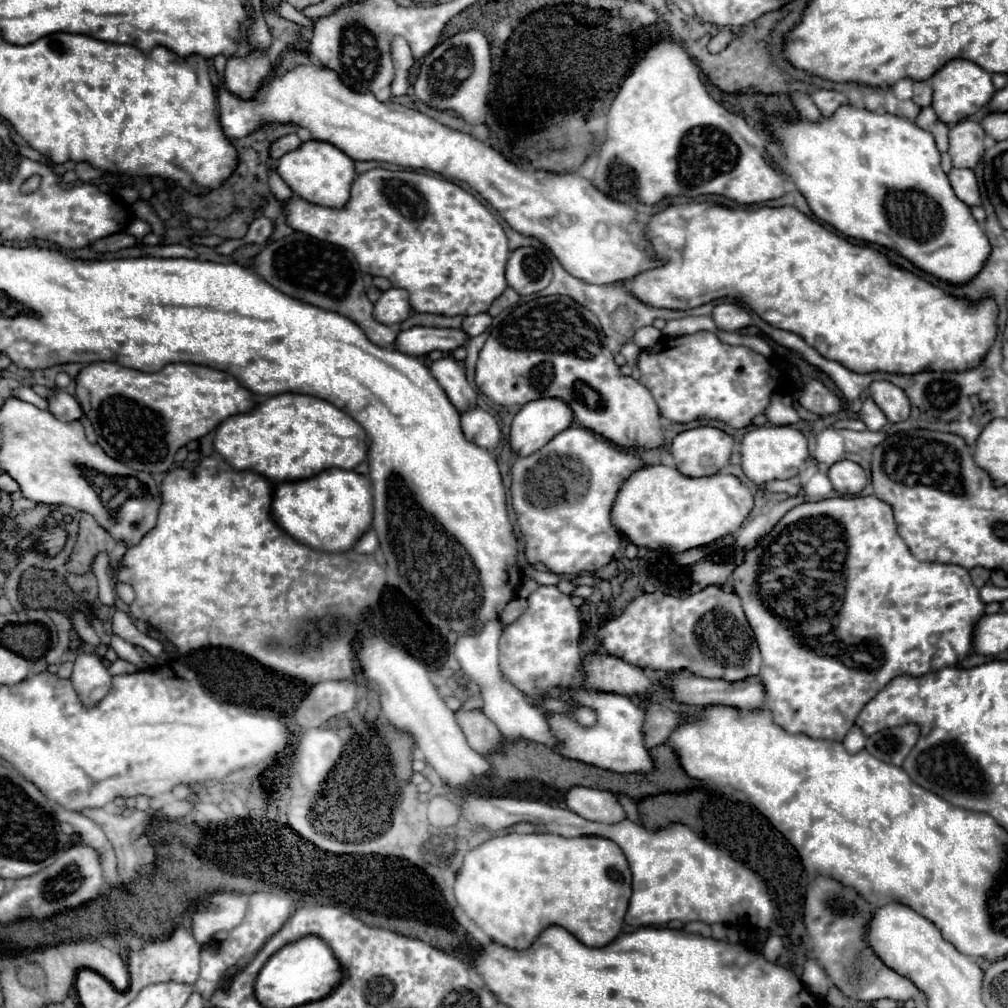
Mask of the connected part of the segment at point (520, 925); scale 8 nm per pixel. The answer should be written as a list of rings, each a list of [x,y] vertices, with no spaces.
[[[508,833],[490,837],[466,853],[454,895],[466,915],[504,947],[526,949],[548,925],[568,929],[588,947],[604,947],[622,929],[632,893],[630,881],[628,861],[610,839]]]

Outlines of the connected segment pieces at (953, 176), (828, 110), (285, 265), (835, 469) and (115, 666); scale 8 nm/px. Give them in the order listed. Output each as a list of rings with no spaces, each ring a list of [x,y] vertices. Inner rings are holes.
[[[952,169],[948,173],[948,179],[952,183],[952,189],[960,201],[966,205],[980,205],[980,193],[978,193],[978,183],[972,173],[972,169]]]
[[[818,89],[818,91],[812,91],[810,93],[810,99],[814,101],[814,105],[820,109],[820,113],[824,117],[830,117],[840,105],[846,105],[848,99],[838,93],[838,91],[828,91],[828,89]]]
[[[292,233],[290,237],[268,243],[252,259],[252,265],[254,265],[254,271],[278,291],[294,299],[298,297],[304,303],[310,303],[352,319],[366,333],[366,337],[380,347],[394,345],[396,331],[392,327],[378,323],[372,317],[372,303],[366,297],[360,267],[350,251],[312,237],[306,239],[304,233]]]
[[[846,459],[844,461],[836,461],[828,469],[828,479],[830,479],[830,483],[834,485],[834,489],[840,495],[856,495],[868,483],[868,477],[866,477],[864,469],[858,463],[846,461]]]
[[[118,659],[116,663],[112,663],[108,667],[108,671],[110,671],[110,675],[130,675],[130,673],[136,673],[136,667],[132,663],[128,663],[128,661]]]

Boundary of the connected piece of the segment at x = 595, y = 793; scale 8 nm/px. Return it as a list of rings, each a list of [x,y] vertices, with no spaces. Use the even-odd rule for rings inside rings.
[[[570,787],[566,791],[564,803],[576,815],[600,821],[600,823],[616,823],[618,819],[626,819],[622,805],[610,791],[588,789],[588,787]]]

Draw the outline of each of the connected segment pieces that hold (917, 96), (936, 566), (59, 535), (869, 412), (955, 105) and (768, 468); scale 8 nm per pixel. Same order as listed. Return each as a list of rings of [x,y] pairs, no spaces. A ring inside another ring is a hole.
[[[916,81],[914,83],[914,97],[912,101],[918,105],[918,107],[928,107],[932,103],[932,89],[926,81]]]
[[[838,497],[838,499],[824,499],[816,503],[802,503],[790,509],[774,529],[744,555],[744,563],[740,563],[734,573],[734,593],[742,599],[744,613],[748,623],[756,635],[760,653],[762,653],[762,681],[766,683],[766,707],[774,713],[774,721],[790,731],[790,733],[804,733],[814,739],[834,739],[842,741],[848,729],[854,725],[862,707],[894,677],[898,675],[926,675],[930,671],[958,665],[966,657],[972,647],[972,625],[978,617],[984,615],[984,603],[978,597],[978,589],[972,585],[970,573],[960,565],[944,565],[944,563],[926,563],[918,561],[902,537],[896,531],[896,523],[892,517],[892,507],[876,497]]]
[[[48,527],[44,531],[44,535],[40,537],[40,543],[42,543],[42,549],[48,553],[48,555],[56,555],[62,547],[64,547],[64,541],[66,541],[66,533],[58,527]]]
[[[866,399],[866,401],[862,403],[862,409],[860,409],[858,415],[860,415],[860,419],[864,421],[864,425],[866,425],[870,431],[880,431],[880,429],[888,423],[886,415],[882,415],[880,407],[878,407],[872,399]]]
[[[968,59],[948,61],[940,71],[936,71],[932,75],[930,81],[932,81],[932,89],[936,89],[936,109],[934,111],[936,111],[938,119],[946,125],[960,123],[962,119],[978,113],[982,107],[988,105],[988,101],[994,95],[994,85],[992,85],[990,73]]]
[[[762,425],[750,429],[742,439],[742,469],[750,481],[756,485],[774,481],[774,479],[790,479],[800,473],[808,459],[808,439],[802,431],[786,425]]]

